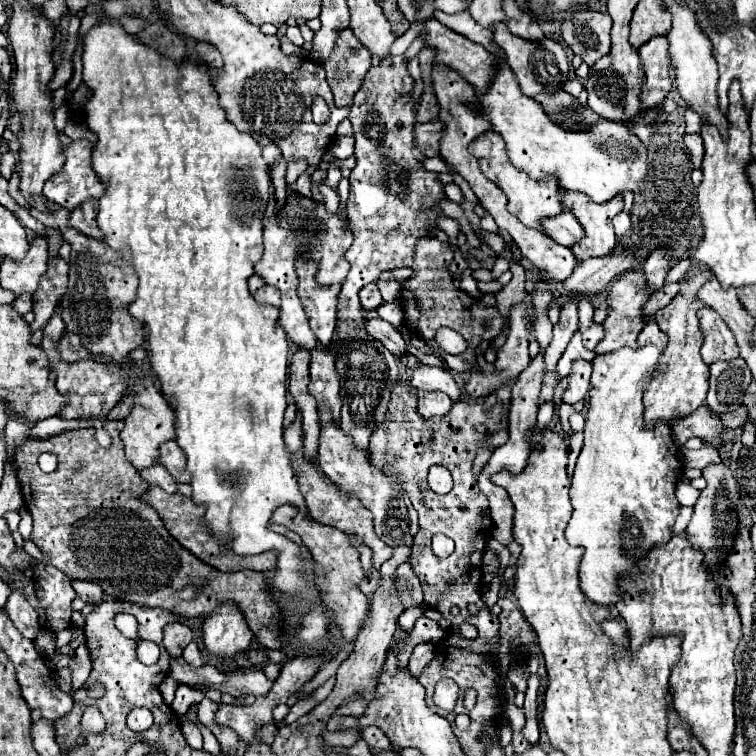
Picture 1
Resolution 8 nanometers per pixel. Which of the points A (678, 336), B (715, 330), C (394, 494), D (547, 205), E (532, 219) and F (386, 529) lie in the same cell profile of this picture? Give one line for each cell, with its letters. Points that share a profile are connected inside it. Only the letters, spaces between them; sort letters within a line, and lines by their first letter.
A
B
C F
D E

